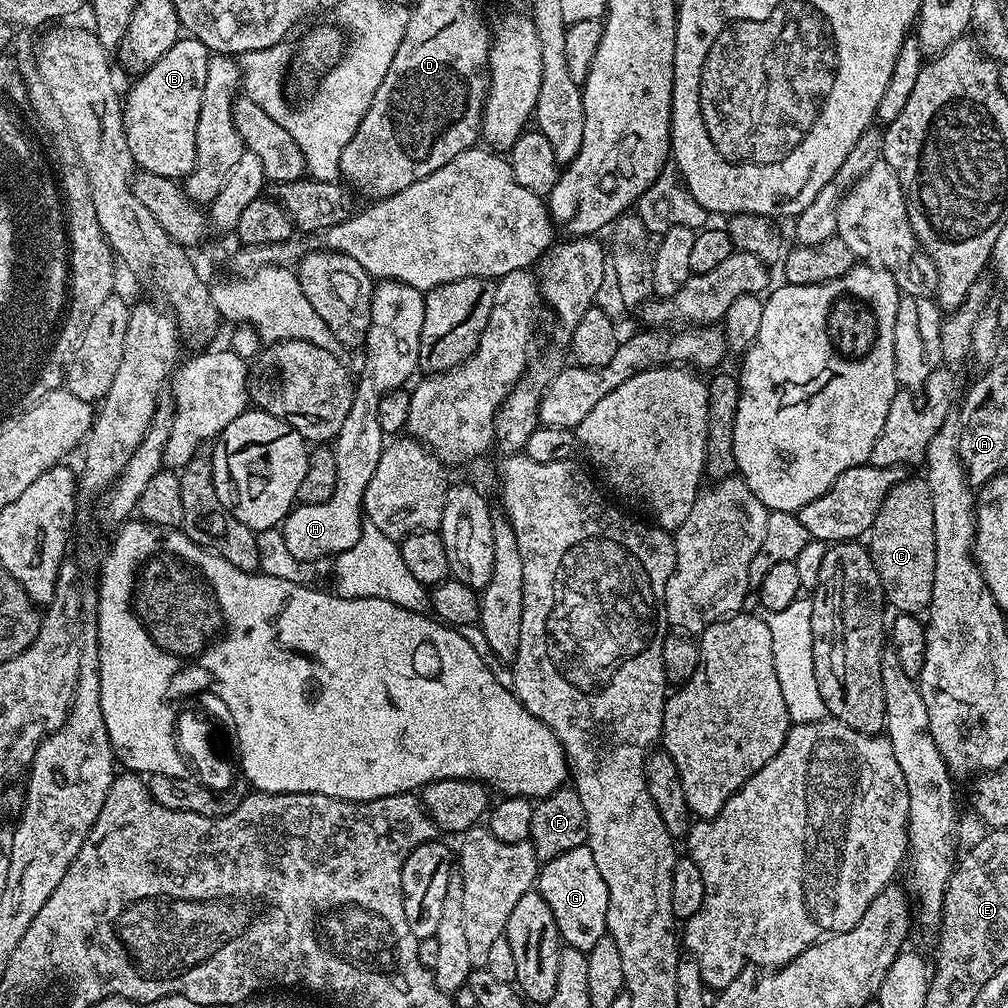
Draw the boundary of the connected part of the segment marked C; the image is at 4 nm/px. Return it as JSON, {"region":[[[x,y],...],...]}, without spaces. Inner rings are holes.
{"region":[[[905,478],[892,487],[874,518],[866,547],[872,565],[878,570],[885,601],[891,607],[893,604],[897,613],[916,614],[931,605],[934,590],[934,506],[930,502],[927,479]]]}

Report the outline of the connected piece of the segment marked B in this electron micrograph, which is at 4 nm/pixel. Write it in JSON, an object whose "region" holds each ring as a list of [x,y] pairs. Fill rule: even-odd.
{"region":[[[181,38],[158,58],[148,69],[135,77],[136,85],[126,92],[124,105],[124,129],[135,167],[150,174],[162,174],[179,181],[194,170],[196,161],[196,135],[198,134],[198,110],[202,110],[202,90],[206,90],[208,47],[191,38]]]}

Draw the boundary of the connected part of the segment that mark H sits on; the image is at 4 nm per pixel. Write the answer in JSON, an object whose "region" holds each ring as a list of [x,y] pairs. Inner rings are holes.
{"region":[[[357,375],[351,408],[332,449],[336,462],[336,480],[332,496],[324,503],[298,504],[285,516],[280,529],[290,554],[300,563],[310,564],[328,554],[340,555],[358,542],[364,525],[364,496],[370,477],[384,452],[386,434],[379,425],[378,405],[388,392],[376,392],[376,400],[368,400],[368,376]]]}

